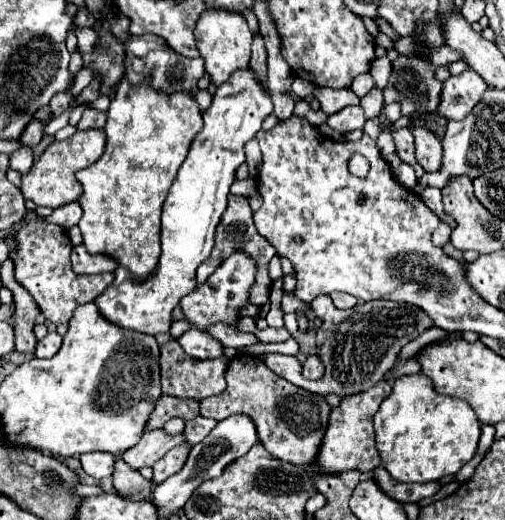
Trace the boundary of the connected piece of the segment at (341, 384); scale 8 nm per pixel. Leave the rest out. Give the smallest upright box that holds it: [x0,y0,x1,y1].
[310,295,434,397]

